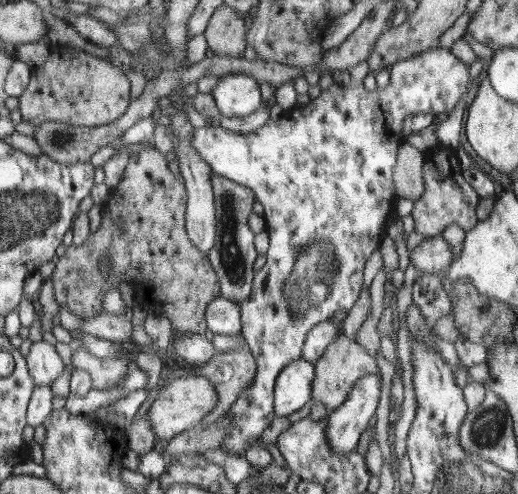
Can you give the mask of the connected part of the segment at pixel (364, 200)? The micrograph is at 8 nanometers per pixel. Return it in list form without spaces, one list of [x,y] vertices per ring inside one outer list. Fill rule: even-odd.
[[[431,48],[419,55],[403,59],[395,63],[390,68],[390,81],[385,88],[379,90],[379,100],[381,100],[381,110],[383,110],[383,124],[381,124],[381,110],[369,110],[369,91],[365,90],[359,92],[359,84],[351,84],[350,86],[341,87],[336,83],[330,86],[329,89],[321,91],[321,94],[311,99],[308,104],[303,106],[295,106],[293,109],[283,111],[281,116],[277,119],[269,118],[269,120],[257,128],[245,135],[237,132],[231,132],[231,130],[225,130],[223,126],[212,127],[205,126],[200,128],[194,128],[193,138],[191,138],[191,145],[199,151],[199,155],[205,159],[211,165],[211,170],[214,174],[223,176],[223,178],[229,178],[233,182],[239,182],[247,188],[257,194],[257,200],[263,205],[264,220],[266,221],[266,234],[270,239],[270,246],[267,254],[267,264],[259,270],[254,281],[254,293],[250,295],[249,302],[242,302],[240,304],[241,310],[241,330],[245,338],[246,344],[249,345],[251,354],[255,358],[256,374],[254,380],[250,383],[250,386],[239,393],[239,400],[235,403],[231,403],[229,411],[226,414],[233,416],[233,423],[229,423],[229,431],[221,443],[221,447],[225,450],[231,450],[235,452],[235,455],[240,455],[249,449],[253,445],[257,444],[259,436],[263,434],[263,430],[271,424],[271,420],[277,416],[274,413],[274,386],[279,380],[279,374],[290,364],[294,364],[297,359],[301,359],[303,345],[306,344],[307,333],[314,328],[320,322],[327,322],[327,320],[336,320],[341,314],[347,313],[353,309],[355,302],[360,298],[363,290],[363,268],[365,262],[371,257],[374,250],[379,248],[382,239],[387,234],[387,229],[391,225],[392,218],[389,218],[389,212],[393,214],[391,206],[393,206],[393,167],[397,163],[397,149],[399,149],[399,140],[401,140],[401,123],[407,115],[415,113],[429,113],[436,115],[440,112],[451,112],[461,98],[467,91],[467,84],[469,84],[469,64],[458,58],[451,49],[448,48]],[[363,104],[363,110],[367,114],[359,114],[359,106]]]

